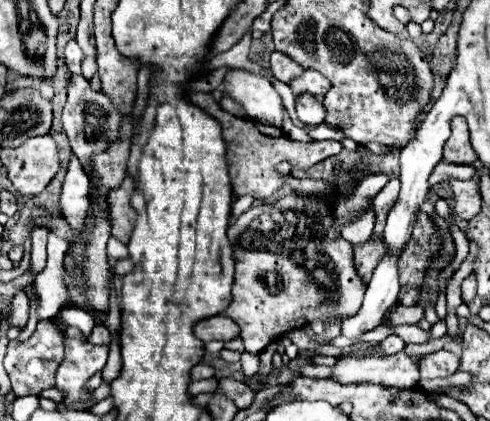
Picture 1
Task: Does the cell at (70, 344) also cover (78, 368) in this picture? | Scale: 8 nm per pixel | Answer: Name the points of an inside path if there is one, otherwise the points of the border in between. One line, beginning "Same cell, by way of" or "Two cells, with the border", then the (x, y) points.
Same cell, by way of (79, 354)

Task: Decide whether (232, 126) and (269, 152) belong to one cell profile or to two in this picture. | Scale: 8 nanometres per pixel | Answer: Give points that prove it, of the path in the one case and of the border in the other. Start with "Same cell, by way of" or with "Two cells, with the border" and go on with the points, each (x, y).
Same cell, by way of (248, 145)

